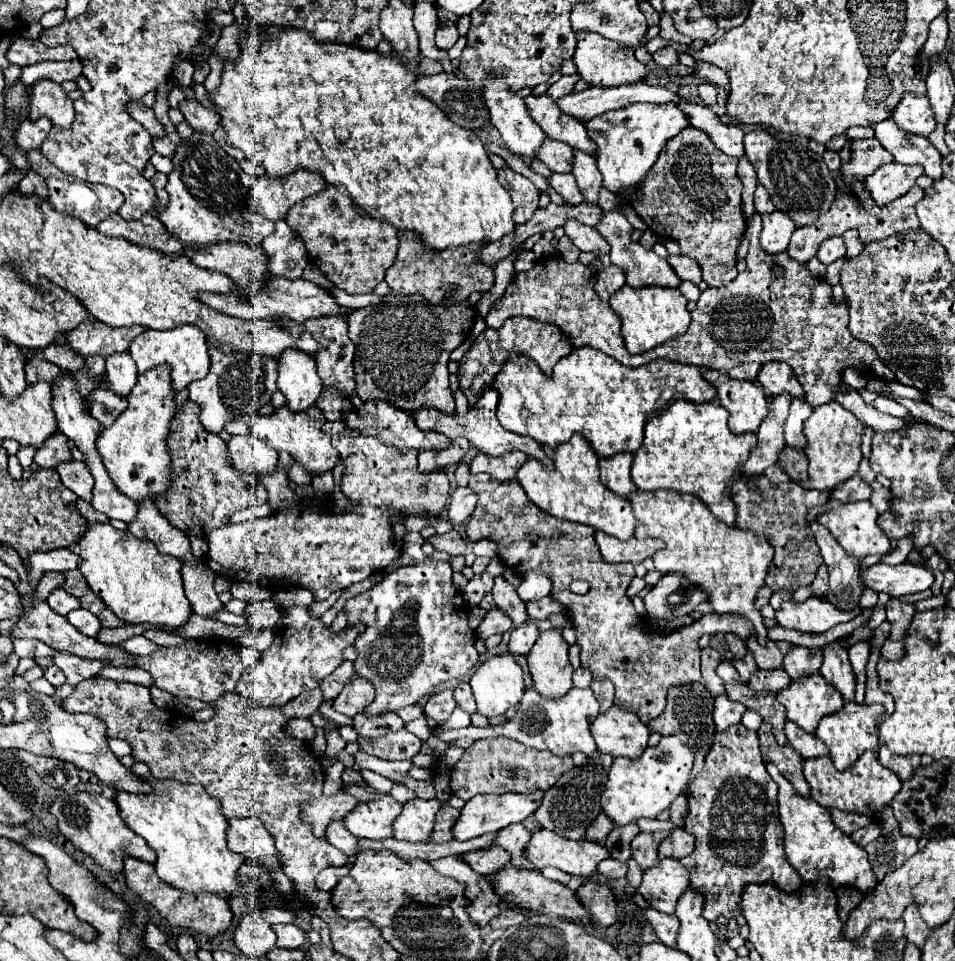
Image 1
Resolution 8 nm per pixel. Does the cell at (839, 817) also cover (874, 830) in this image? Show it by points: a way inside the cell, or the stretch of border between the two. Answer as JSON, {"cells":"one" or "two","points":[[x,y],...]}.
{"cells":"two","points":[[850,835],[853,834],[853,832],[856,832],[857,830],[860,830],[861,828],[868,826],[869,824],[871,824],[873,820]]}

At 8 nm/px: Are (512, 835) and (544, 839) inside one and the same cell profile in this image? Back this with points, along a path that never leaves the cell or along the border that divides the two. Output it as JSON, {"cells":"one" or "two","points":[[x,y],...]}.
{"cells":"two","points":[[532,834],[528,848],[527,850],[525,850],[525,856],[538,868],[538,871]]}

